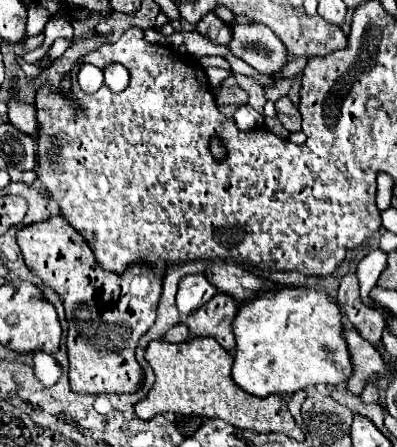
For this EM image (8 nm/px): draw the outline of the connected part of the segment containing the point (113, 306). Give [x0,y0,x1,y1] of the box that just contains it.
[16,213,162,395]

